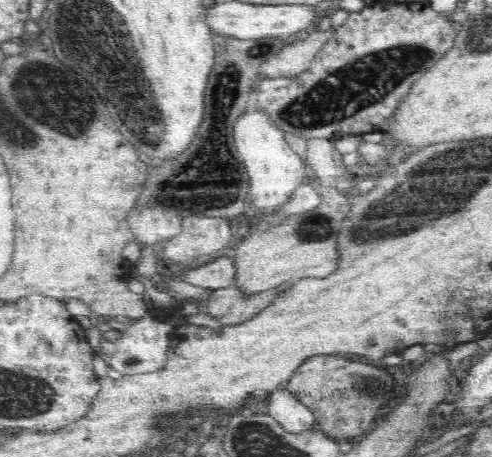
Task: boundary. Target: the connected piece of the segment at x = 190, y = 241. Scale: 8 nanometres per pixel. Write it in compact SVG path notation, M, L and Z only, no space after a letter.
M186 216L182 217L183 230L180 235L176 235L171 239L162 243L163 254L174 261L175 265L198 265L198 257L208 255L208 253L216 253L222 251L224 247L232 247L228 241L232 239L232 231L236 231L232 227L232 221L224 221L224 218L206 218L199 216Z

